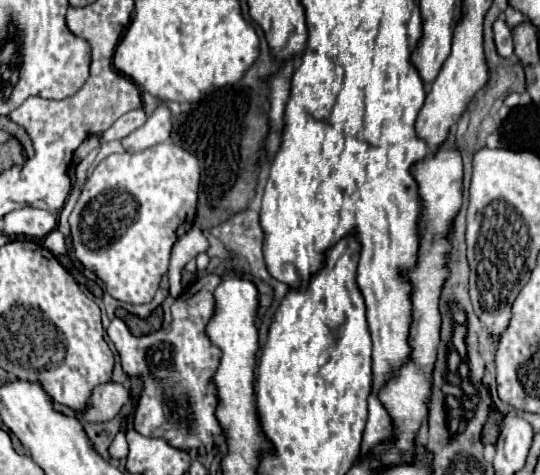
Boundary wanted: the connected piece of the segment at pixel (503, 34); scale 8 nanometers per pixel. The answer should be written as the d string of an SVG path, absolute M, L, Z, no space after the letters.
M498 19L494 23L494 43L496 43L496 51L500 57L510 57L512 55L512 31L510 27Z

